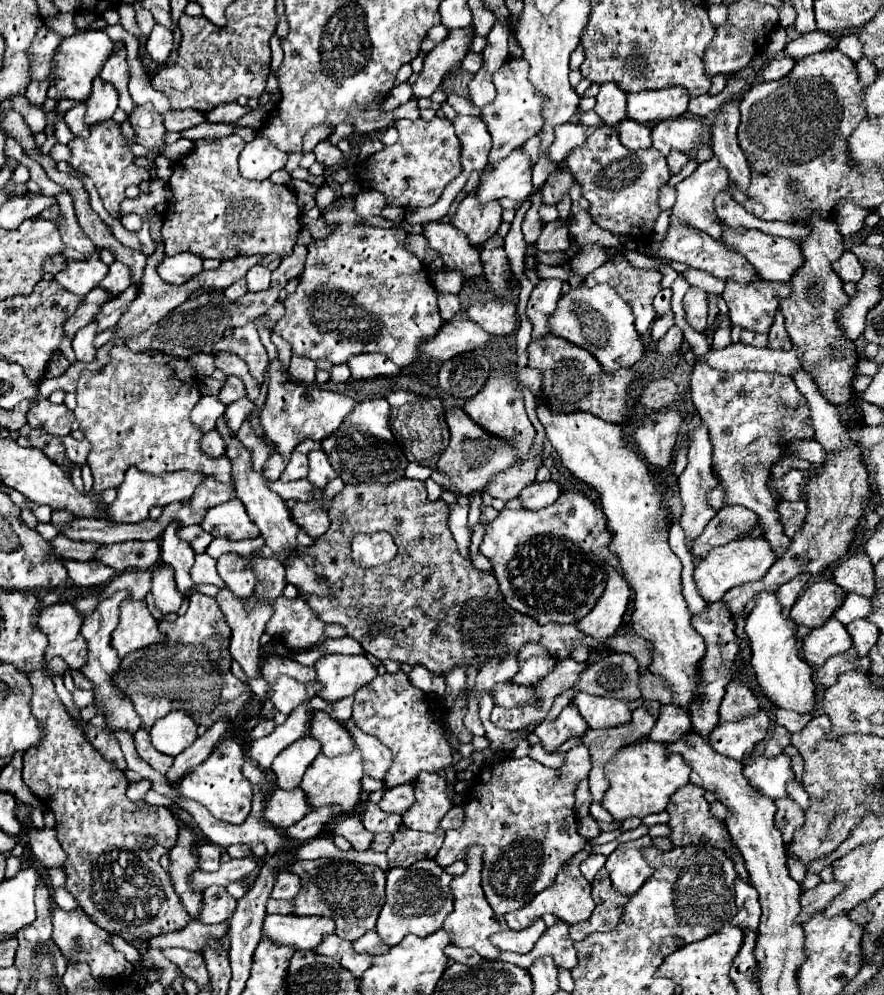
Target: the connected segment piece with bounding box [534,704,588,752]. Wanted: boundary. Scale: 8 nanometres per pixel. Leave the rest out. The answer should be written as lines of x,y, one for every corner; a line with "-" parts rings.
568,704
554,722
540,722
534,728
534,734
542,740
542,746
546,752
554,752
562,742
566,742
572,736
580,736
588,730
588,724
580,716
574,704

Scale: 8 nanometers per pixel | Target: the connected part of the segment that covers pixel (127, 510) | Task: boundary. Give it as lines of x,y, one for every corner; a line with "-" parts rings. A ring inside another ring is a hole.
132,466
126,472
124,482
118,488
116,500
108,508
108,516
114,522
142,522
148,518
148,510
152,506
166,506
172,502
186,502
192,498
194,490
198,484
206,480
204,474
200,472
188,472
188,470
178,470
178,472
164,472
164,474
144,474
136,466

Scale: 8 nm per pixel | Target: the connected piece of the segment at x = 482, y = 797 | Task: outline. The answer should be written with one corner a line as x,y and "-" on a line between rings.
584,744
568,750
566,760
560,768
548,768
548,766
544,766
544,764
540,764
528,756
506,758
506,760
496,762
492,766
484,766
482,772
478,774
476,782
472,784
472,788
466,794
464,824
456,830
446,830
444,844
442,844
442,848
434,860
442,868
446,868
456,860
466,860
468,850
472,846
482,846
484,848
484,854
482,854
482,862
484,862
482,888
484,888
488,904
492,906
492,910
496,914
506,914
506,912
522,908
538,892
548,888
554,882
556,874
562,870
562,866
570,858
574,858
574,854
578,854
586,844
586,840
576,832
578,822
574,816
574,790
576,790
578,782
584,776
588,776
590,766
592,766
590,752

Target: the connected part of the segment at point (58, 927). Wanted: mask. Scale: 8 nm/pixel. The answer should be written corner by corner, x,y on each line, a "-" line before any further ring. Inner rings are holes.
62,908
52,910
52,940
54,944
62,950
62,954
68,960
76,960
76,962
86,962
92,968
92,974
96,974
98,978
114,978
114,976
124,976
130,974
134,970
134,966
124,958
124,954
116,952
110,944
110,934
106,930
100,930
94,922
90,922
90,918
78,908
74,912
64,912

